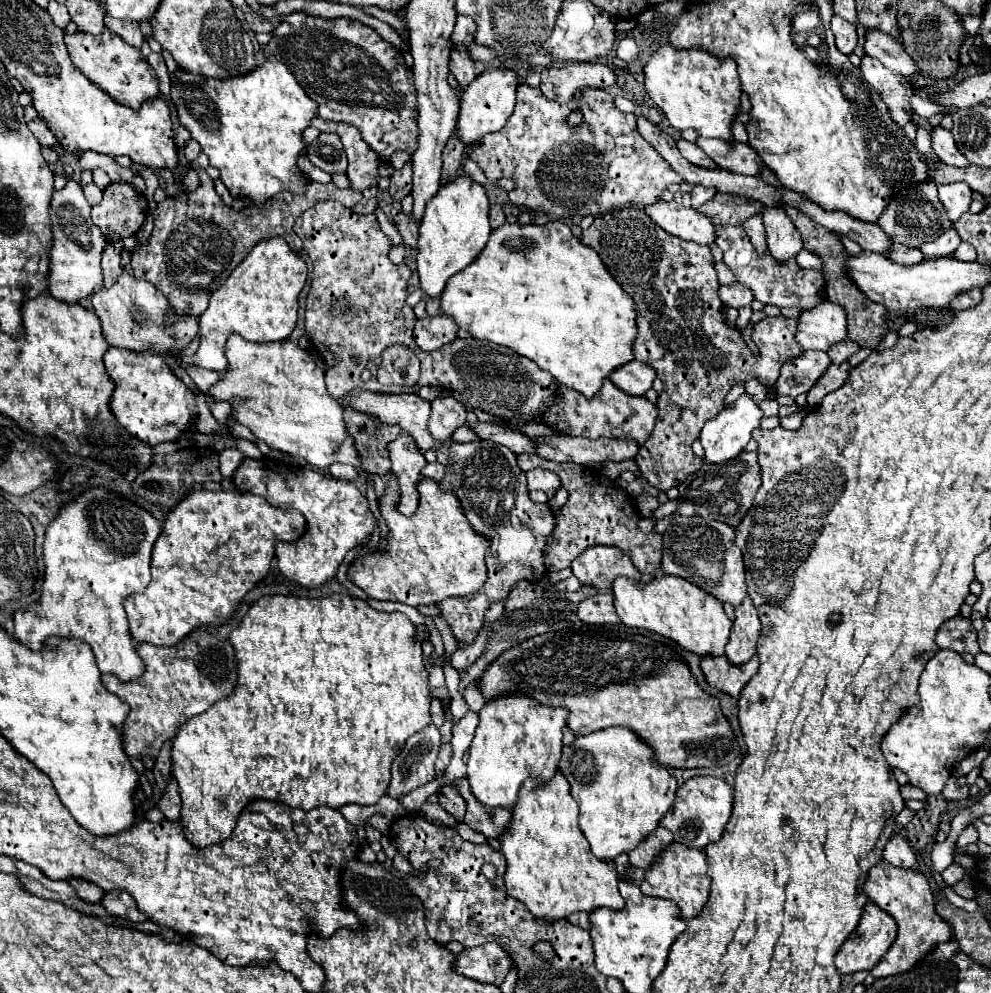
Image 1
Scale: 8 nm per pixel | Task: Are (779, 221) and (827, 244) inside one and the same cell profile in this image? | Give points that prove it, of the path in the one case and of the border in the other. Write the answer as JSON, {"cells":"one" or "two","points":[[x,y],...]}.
{"cells":"two","points":[[781,206],[785,209],[785,214],[793,221],[795,228],[799,229],[803,241],[803,249]]}

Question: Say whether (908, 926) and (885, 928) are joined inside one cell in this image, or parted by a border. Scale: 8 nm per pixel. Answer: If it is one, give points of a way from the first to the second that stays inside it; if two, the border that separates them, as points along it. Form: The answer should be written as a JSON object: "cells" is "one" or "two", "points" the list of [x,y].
{"cells":"two","points":[[869,901],[880,906],[885,912],[888,912],[897,923],[898,928],[895,943],[870,972]]}

